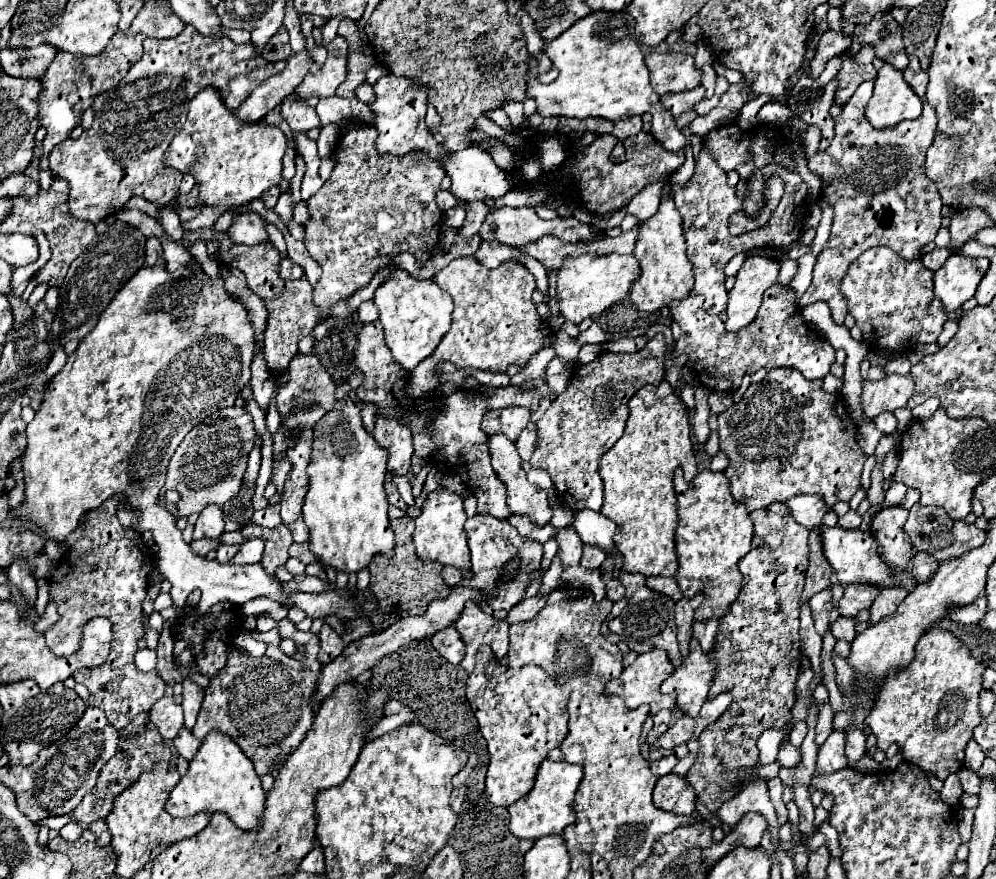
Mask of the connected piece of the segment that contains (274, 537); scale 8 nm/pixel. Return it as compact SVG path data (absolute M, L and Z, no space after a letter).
M248 524L242 528L242 534L246 538L262 538L266 544L264 550L264 558L262 558L262 566L268 574L274 574L276 568L280 564L284 564L290 556L288 556L288 548L294 542L290 530L284 524L278 524L276 528L262 528L258 524Z

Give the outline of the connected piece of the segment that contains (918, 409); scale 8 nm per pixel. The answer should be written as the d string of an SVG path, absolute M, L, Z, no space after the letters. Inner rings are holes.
M928 398L926 402L916 406L912 409L912 414L916 420L925 420L930 418L940 406L938 398Z

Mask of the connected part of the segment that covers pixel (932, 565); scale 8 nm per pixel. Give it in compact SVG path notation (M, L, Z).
M918 552L912 560L912 574L918 582L926 582L932 578L932 574L938 568L938 560L934 560L934 556L930 556L928 552Z

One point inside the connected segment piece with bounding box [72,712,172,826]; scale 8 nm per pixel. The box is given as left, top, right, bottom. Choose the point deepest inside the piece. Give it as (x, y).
(141, 747)

